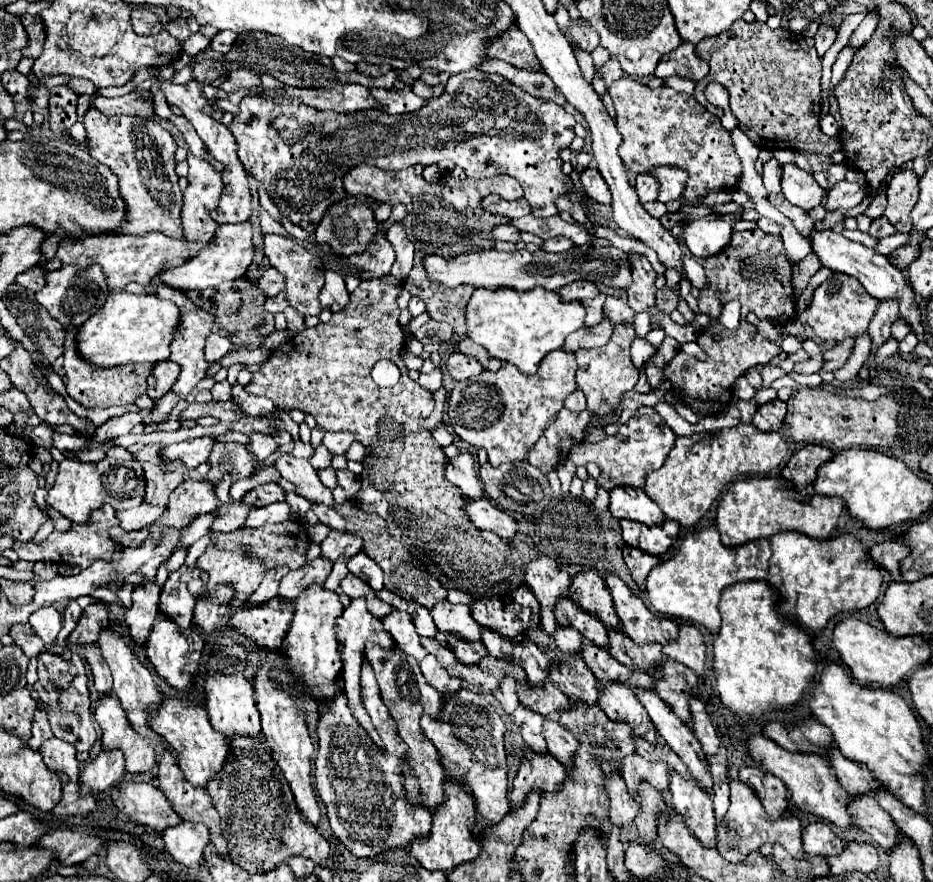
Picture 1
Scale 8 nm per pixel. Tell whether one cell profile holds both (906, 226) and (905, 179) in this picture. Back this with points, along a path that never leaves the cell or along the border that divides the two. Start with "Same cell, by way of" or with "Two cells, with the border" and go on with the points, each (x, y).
Same cell, by way of (906, 192)

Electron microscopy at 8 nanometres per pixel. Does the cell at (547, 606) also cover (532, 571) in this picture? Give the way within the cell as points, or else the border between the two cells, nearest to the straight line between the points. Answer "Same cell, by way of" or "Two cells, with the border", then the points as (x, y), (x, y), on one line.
Same cell, by way of (530, 579)

